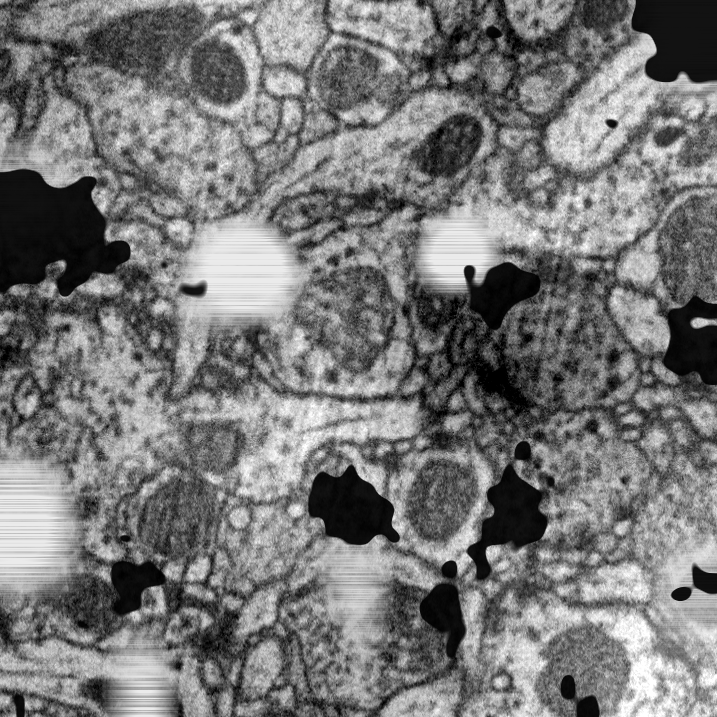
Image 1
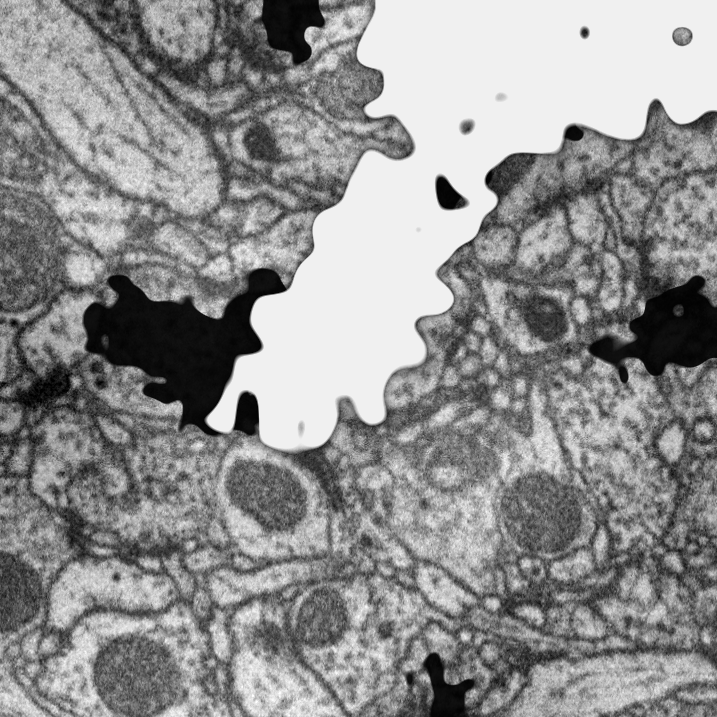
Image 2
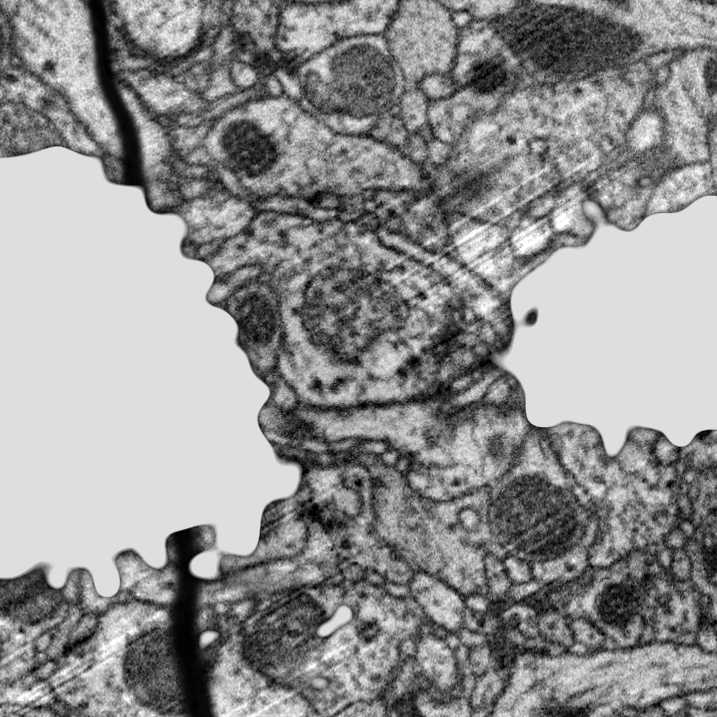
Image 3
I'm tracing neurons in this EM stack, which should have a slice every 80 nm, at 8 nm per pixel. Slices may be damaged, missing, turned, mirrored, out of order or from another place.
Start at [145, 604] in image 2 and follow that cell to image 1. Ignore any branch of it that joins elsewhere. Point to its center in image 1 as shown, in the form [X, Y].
[628, 582]

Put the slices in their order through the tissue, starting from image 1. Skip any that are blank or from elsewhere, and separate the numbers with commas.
1, 3, 2

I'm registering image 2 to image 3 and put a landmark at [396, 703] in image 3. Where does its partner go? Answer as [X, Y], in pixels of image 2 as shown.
[412, 701]

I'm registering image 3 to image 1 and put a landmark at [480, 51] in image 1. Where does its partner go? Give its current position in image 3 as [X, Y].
[226, 53]

